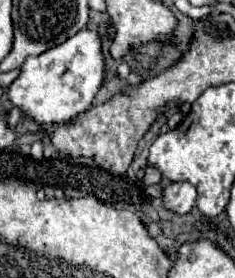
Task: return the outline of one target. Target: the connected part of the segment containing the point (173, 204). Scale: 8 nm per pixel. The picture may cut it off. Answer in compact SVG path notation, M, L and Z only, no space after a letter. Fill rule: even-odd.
M172 182L164 190L164 206L178 214L186 214L194 208L196 188L190 182Z

